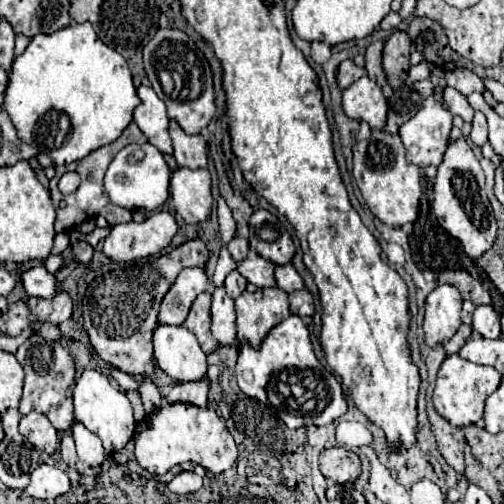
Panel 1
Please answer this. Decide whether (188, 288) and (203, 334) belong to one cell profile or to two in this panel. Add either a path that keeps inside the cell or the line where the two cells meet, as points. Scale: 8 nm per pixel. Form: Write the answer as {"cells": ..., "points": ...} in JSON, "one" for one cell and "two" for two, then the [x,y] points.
{"cells":"two","points":[[183,326],[197,295],[210,289]]}

